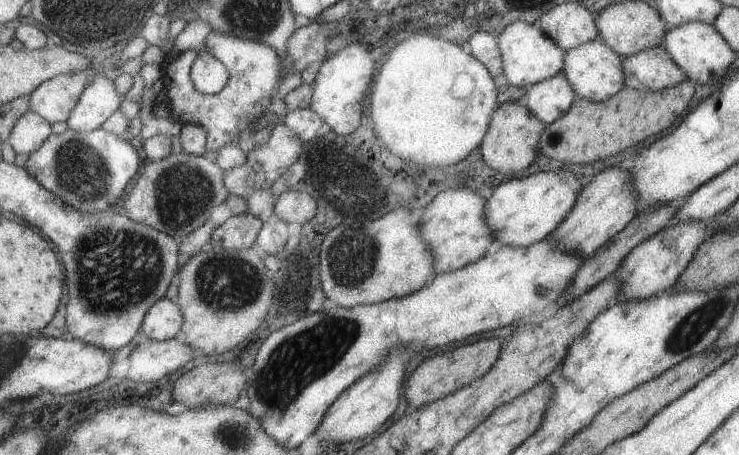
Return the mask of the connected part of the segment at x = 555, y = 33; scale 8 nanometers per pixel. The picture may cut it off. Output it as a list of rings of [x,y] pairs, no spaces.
[[[578,2],[552,8],[541,17],[538,26],[566,51],[599,39],[593,14]]]

